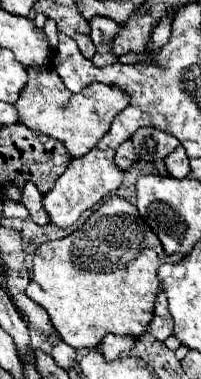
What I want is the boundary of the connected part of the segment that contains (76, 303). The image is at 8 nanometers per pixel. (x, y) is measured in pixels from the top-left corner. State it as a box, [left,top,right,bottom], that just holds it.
[26,196,182,348]

